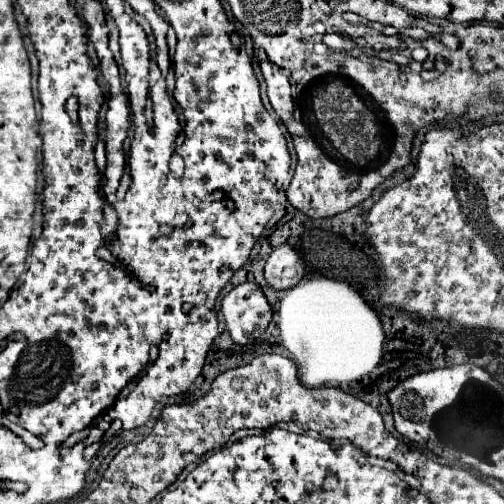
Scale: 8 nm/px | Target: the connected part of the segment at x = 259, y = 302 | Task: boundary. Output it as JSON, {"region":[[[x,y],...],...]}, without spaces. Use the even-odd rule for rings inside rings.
{"region":[[[242,283],[222,299],[222,315],[232,341],[248,345],[266,331],[272,309],[256,283]]]}

